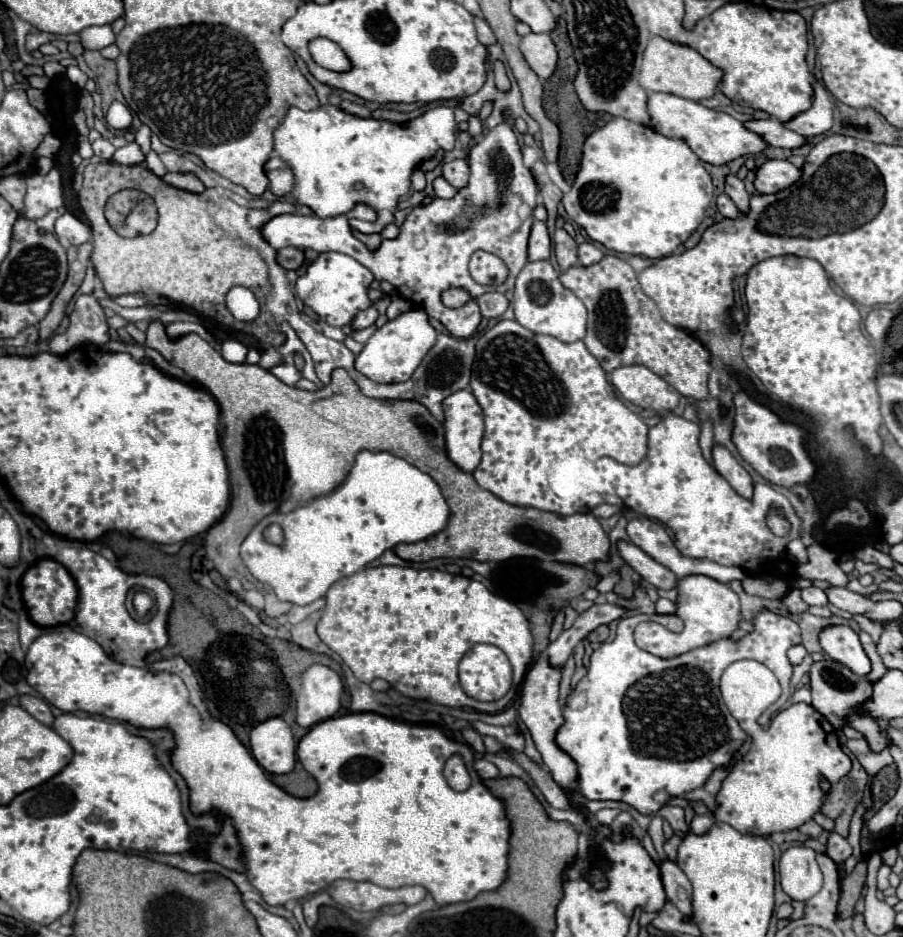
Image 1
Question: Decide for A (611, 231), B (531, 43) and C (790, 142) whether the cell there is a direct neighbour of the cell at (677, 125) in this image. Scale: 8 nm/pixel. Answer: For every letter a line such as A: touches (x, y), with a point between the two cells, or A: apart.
A: touches (678, 138)
B: apart
C: touches (756, 134)

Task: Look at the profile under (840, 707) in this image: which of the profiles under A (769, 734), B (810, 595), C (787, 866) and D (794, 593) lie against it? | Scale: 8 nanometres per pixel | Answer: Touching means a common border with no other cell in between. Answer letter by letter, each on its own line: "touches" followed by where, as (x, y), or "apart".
A: touches (823, 716)
B: apart
C: apart
D: apart

